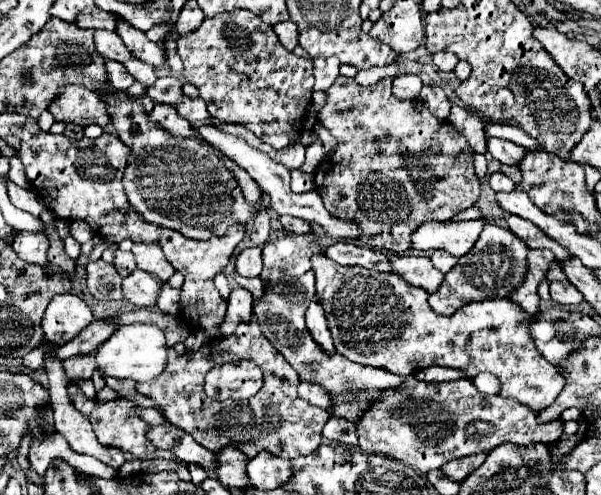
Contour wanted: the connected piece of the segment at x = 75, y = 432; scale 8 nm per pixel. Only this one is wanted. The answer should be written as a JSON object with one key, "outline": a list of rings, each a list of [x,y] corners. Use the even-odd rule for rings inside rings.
{"outline":[[[47,350],[45,352],[45,364],[43,368],[47,370],[47,376],[49,376],[49,394],[51,394],[51,406],[53,406],[53,414],[55,414],[55,430],[65,436],[65,440],[69,442],[69,446],[79,452],[79,454],[89,454],[97,460],[101,460],[103,464],[111,466],[111,468],[121,468],[125,464],[125,458],[123,458],[123,452],[117,450],[117,448],[105,448],[101,444],[97,444],[97,438],[91,430],[91,424],[89,424],[89,418],[83,418],[79,412],[75,412],[75,408],[71,406],[71,400],[67,396],[67,384],[69,384],[69,378],[65,376],[63,372],[63,366],[61,362],[57,360],[57,354],[53,350]]]}

